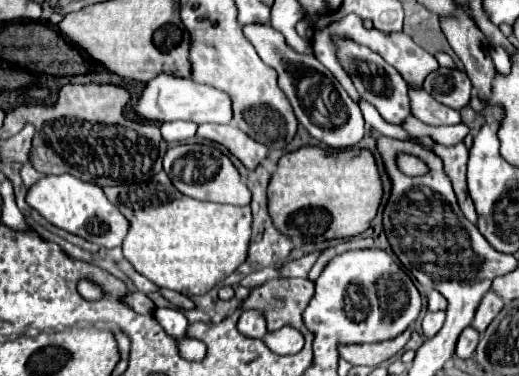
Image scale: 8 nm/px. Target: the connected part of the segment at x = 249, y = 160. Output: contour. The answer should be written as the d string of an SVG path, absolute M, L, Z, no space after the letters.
M200 125L196 135L224 145L234 157L238 157L244 163L246 169L256 169L268 153L268 149L262 143L254 141L244 131L232 125Z

